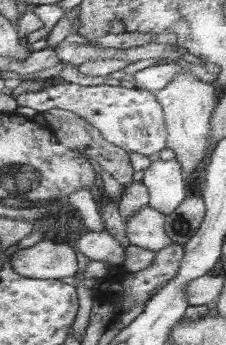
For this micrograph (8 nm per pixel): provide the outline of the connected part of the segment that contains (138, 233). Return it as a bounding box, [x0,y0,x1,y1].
[127,205,176,252]

